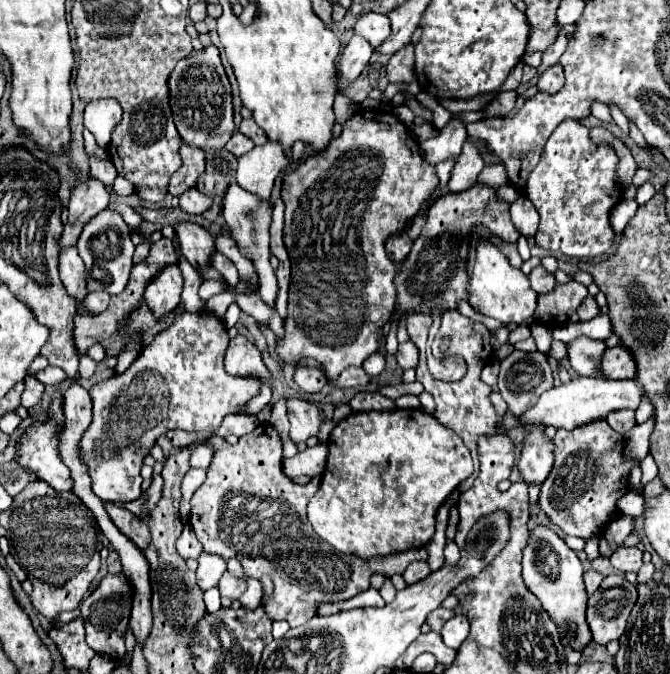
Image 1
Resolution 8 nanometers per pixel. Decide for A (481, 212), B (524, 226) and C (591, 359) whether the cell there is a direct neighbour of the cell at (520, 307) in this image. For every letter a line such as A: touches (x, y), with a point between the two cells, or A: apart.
A: touches (468, 289)
B: apart
C: apart

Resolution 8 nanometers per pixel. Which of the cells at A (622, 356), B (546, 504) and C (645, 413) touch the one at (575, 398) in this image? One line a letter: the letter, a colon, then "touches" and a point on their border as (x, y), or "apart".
A: touches (617, 378)
B: touches (581, 425)
C: touches (640, 402)

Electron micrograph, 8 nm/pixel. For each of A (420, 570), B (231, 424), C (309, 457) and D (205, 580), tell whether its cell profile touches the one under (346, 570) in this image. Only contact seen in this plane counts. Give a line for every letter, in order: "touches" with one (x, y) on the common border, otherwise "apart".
A: touches (413, 561)
B: touches (249, 431)
C: touches (282, 470)
D: touches (215, 553)

